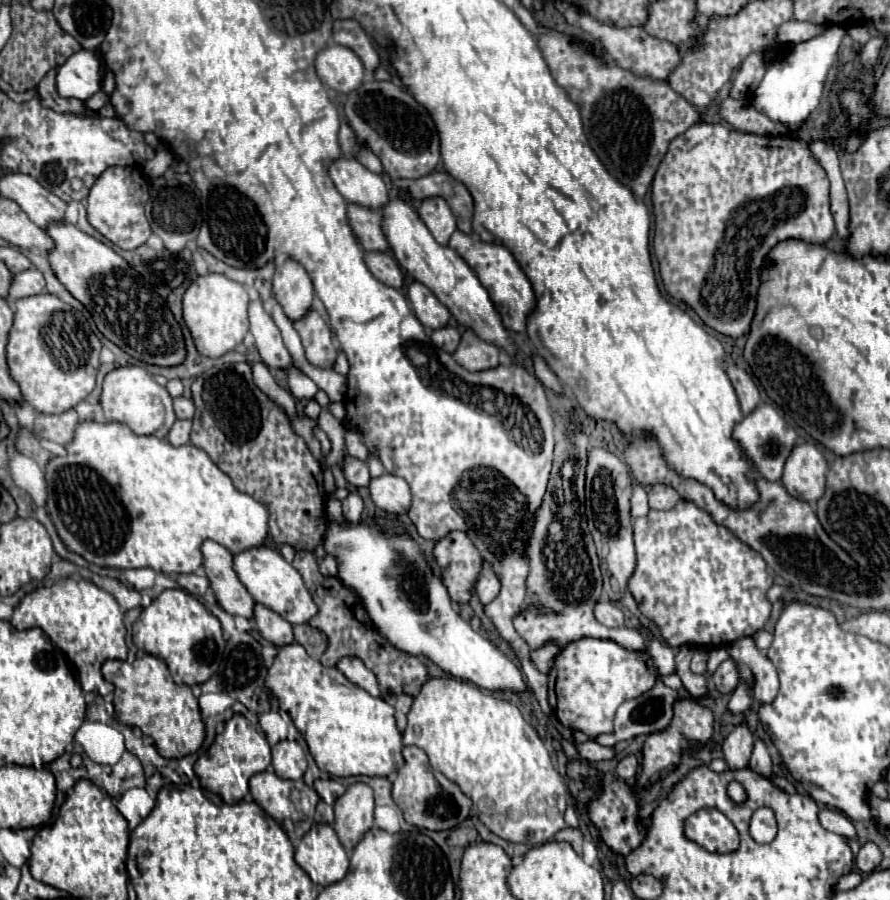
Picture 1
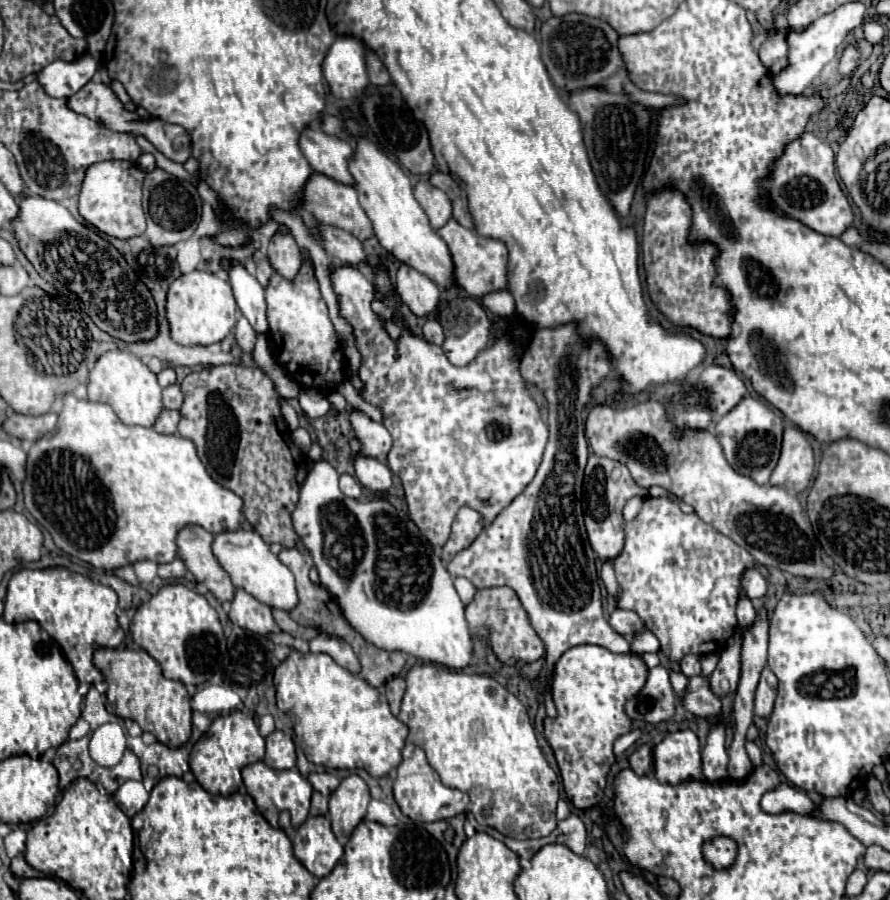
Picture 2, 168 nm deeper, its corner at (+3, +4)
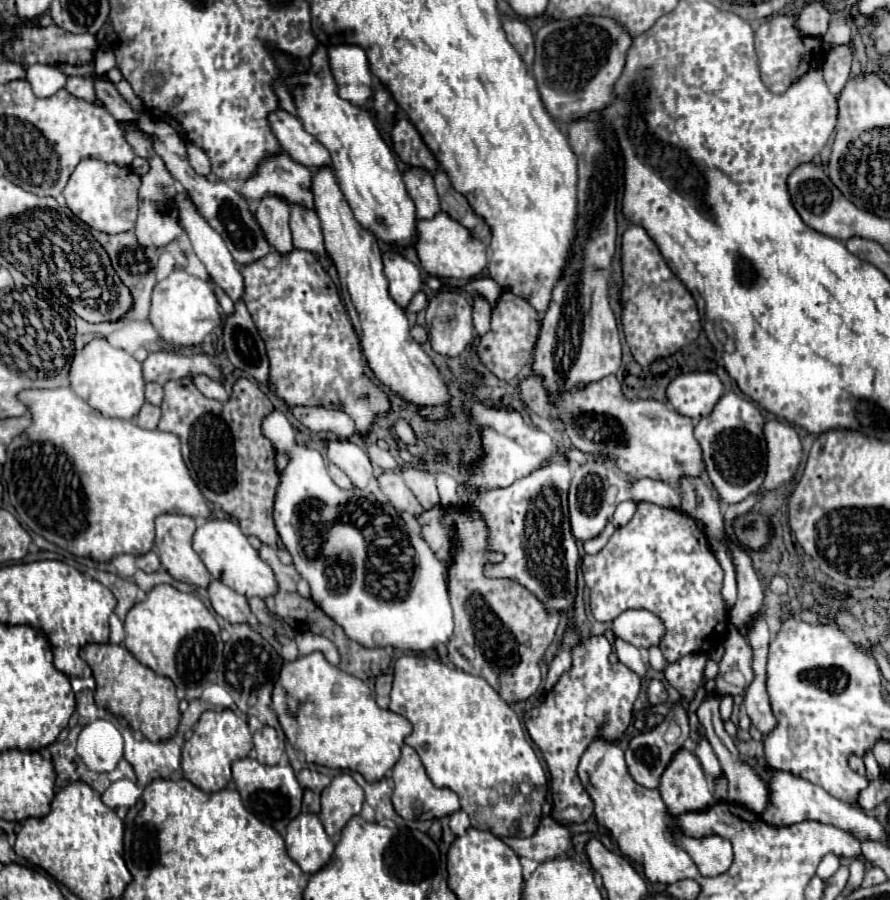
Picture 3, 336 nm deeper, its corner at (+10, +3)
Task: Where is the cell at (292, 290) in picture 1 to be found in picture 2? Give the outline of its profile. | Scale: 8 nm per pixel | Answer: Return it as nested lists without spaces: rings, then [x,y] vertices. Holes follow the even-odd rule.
[[[280,225],[280,229],[274,233],[268,245],[268,259],[272,267],[286,279],[294,279],[302,265],[302,253],[296,245],[294,235],[286,225]]]

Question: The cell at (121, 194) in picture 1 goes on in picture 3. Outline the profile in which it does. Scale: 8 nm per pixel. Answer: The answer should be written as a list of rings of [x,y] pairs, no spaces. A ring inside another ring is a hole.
[[[81,160],[69,178],[63,194],[69,210],[81,218],[91,228],[105,234],[129,232],[135,226],[138,214],[138,191],[141,178],[131,172],[131,168],[121,168],[117,164],[101,160]]]

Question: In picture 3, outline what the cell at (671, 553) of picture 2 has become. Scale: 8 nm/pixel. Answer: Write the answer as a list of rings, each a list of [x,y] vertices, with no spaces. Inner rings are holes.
[[[639,502],[631,522],[613,532],[613,536],[597,554],[597,558],[585,556],[581,570],[591,590],[591,612],[595,620],[611,622],[627,608],[643,608],[661,618],[665,634],[659,642],[659,648],[669,664],[687,654],[713,652],[725,636],[727,608],[721,596],[723,568],[713,556],[707,536],[699,530],[695,520],[681,510],[655,506],[651,502]]]

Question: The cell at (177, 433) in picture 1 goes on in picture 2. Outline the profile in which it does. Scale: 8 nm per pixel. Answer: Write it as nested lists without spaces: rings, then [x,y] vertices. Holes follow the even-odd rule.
[[[164,409],[158,419],[154,421],[154,429],[158,433],[176,433],[176,425],[178,425],[178,419],[180,419],[180,413],[178,411],[170,411],[170,409]]]

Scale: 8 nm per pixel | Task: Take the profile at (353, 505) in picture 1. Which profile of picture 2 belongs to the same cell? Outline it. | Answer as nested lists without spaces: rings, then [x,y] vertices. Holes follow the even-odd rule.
[[[342,473],[342,475],[340,475],[340,489],[342,489],[344,495],[354,497],[354,499],[360,499],[360,495],[362,495],[360,483],[358,483],[352,475],[348,475],[348,473]]]

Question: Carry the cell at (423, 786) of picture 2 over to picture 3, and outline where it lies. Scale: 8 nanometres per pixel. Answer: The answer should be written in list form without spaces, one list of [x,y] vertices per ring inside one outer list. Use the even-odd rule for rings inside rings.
[[[407,744],[401,748],[401,758],[393,766],[393,782],[395,786],[393,786],[391,802],[393,802],[395,812],[403,820],[435,820],[435,818],[443,818],[459,810],[459,796],[449,788],[435,788],[429,776],[425,774],[425,768],[417,752]]]

